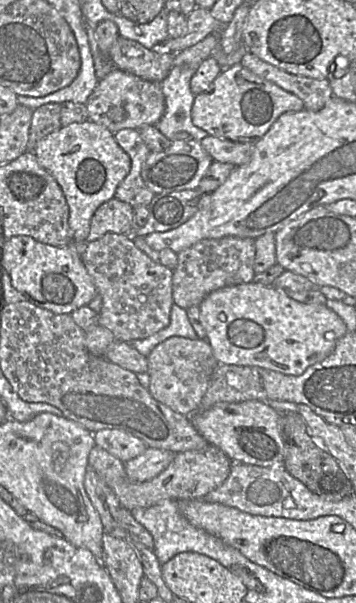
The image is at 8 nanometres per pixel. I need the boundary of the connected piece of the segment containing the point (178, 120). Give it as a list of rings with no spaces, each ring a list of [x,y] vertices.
[[[220,25],[217,31],[209,34],[197,44],[175,54],[173,66],[169,74],[160,82],[160,87],[165,98],[165,111],[161,119],[155,124],[155,127],[170,141],[176,139],[178,132],[187,132],[191,136],[191,139],[197,141],[209,136],[204,130],[192,123],[191,109],[195,95],[191,92],[190,80],[199,65],[216,51],[219,33],[222,28],[223,26]]]

